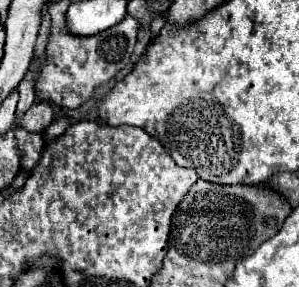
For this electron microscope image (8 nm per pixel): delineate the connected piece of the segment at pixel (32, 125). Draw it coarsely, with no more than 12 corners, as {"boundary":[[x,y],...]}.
{"boundary":[[40,101],[28,109],[22,125],[42,133],[52,123],[48,103]]}

